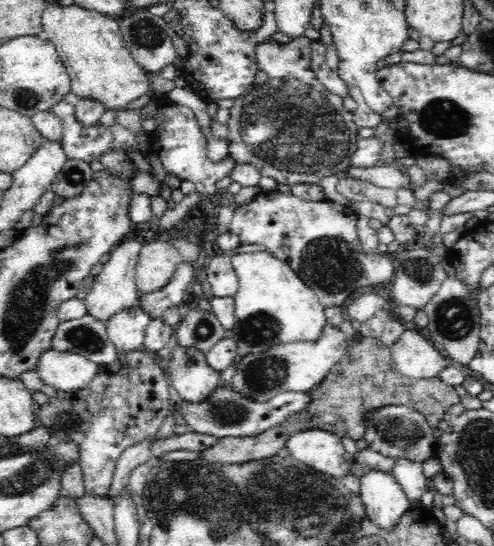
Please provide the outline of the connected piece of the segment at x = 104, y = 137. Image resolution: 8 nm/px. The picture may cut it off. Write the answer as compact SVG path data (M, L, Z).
M73 92L65 94L61 103L55 104L50 112L53 112L61 119L63 123L63 136L61 144L65 151L66 157L69 160L79 160L88 163L99 160L107 150L115 150L115 148L139 148L139 142L135 132L123 127L123 125L114 124L112 127L103 127L100 123L93 126L83 127L77 117L75 117L75 106L78 103L79 97Z

